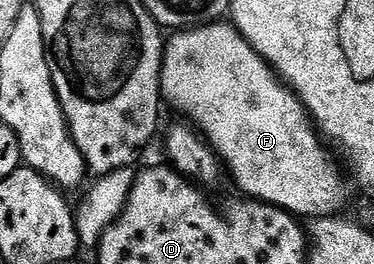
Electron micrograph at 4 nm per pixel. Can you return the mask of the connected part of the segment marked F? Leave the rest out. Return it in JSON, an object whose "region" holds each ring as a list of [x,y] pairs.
{"region":[[[229,21],[207,23],[192,29],[181,29],[176,32],[173,40],[166,42],[161,56],[161,98],[166,104],[169,103],[181,115],[186,115],[188,122],[203,136],[206,143],[217,152],[217,158],[221,160],[224,170],[233,178],[233,183],[242,191],[242,196],[253,201],[260,201],[270,207],[279,207],[288,211],[294,217],[306,215],[306,220],[326,219],[328,215],[336,215],[344,212],[345,202],[349,199],[349,187],[341,176],[341,167],[333,160],[333,155],[328,151],[330,148],[323,142],[308,109],[301,104],[301,98],[290,89],[282,80],[281,76],[265,62],[265,58],[251,46],[245,38],[237,32],[236,27]]]}

